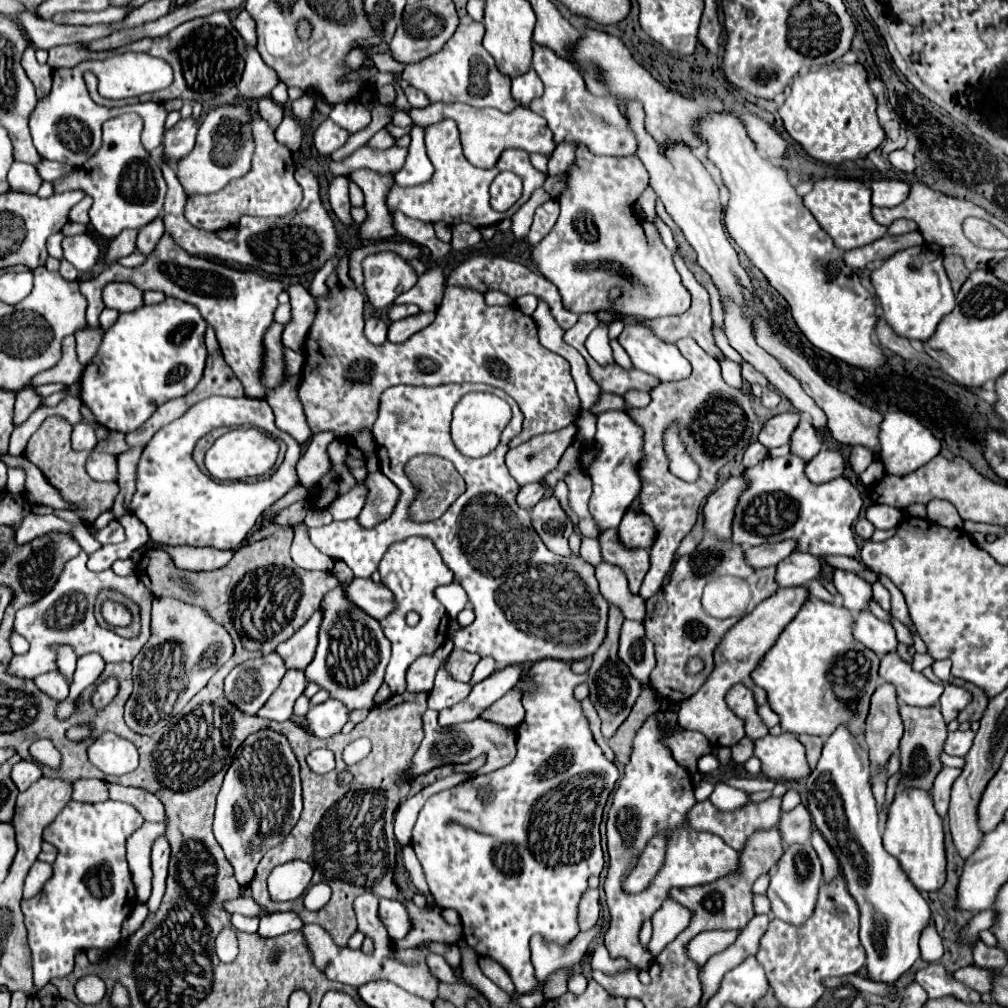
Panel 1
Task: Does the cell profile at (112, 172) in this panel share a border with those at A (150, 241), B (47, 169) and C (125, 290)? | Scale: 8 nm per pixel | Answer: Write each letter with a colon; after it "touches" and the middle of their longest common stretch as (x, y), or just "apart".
A: touches (149, 223)
B: touches (65, 176)
C: apart

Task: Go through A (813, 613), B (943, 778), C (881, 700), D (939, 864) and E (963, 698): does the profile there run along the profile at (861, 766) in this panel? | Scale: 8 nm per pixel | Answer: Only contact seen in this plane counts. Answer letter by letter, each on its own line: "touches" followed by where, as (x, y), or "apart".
A: touches (847, 726)
B: apart
C: touches (868, 754)
D: touches (899, 862)
E: apart

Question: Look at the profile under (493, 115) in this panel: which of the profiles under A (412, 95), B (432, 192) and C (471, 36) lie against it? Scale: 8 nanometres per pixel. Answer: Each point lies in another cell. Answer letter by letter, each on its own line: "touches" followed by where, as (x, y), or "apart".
A: touches (421, 107)
B: touches (462, 147)
C: touches (474, 106)

